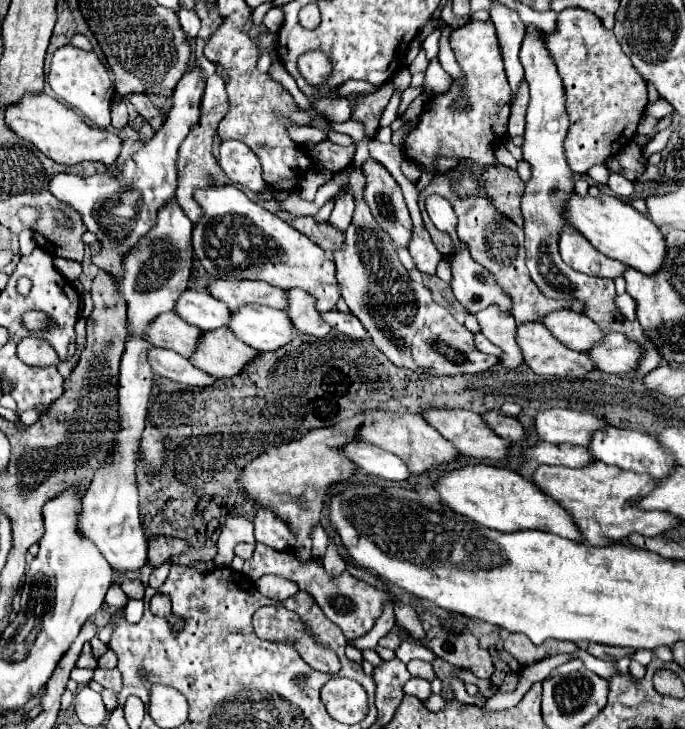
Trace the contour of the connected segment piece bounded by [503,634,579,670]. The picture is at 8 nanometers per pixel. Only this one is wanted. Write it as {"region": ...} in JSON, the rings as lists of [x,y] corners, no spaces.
{"region":[[[507,634],[503,640],[505,650],[519,662],[519,666],[525,670],[531,664],[553,656],[553,654],[573,654],[577,652],[577,644],[573,642],[559,642],[559,640],[547,640],[541,646],[531,644],[531,640],[525,634]]]}

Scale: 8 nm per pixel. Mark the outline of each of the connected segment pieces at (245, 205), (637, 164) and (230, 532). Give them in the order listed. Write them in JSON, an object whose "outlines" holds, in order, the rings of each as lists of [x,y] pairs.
{"outlines":[[[[235,184],[197,188],[193,198],[203,210],[193,230],[193,248],[211,276],[225,280],[261,280],[283,290],[301,288],[315,298],[319,312],[335,308],[339,298],[335,264],[319,244],[291,228],[281,216],[249,200]]],[[[625,146],[625,148],[615,156],[617,162],[619,162],[621,168],[623,168],[623,176],[627,176],[631,182],[637,180],[639,174],[645,170],[645,166],[641,164],[639,154],[641,154],[641,148],[639,148],[639,146]]],[[[230,516],[221,530],[219,540],[217,540],[219,552],[215,556],[215,564],[217,566],[231,566],[233,550],[239,542],[255,544],[253,522],[242,516]]]]}

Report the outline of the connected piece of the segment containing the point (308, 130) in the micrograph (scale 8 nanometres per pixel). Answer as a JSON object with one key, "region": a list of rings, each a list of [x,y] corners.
{"region":[[[289,122],[287,124],[287,132],[289,132],[289,136],[291,136],[291,140],[293,142],[303,142],[303,144],[317,144],[317,142],[321,142],[321,140],[325,140],[327,138],[327,134],[323,132],[323,130],[317,130],[317,128],[313,128],[313,126],[299,126],[299,128],[293,128],[293,124]]]}

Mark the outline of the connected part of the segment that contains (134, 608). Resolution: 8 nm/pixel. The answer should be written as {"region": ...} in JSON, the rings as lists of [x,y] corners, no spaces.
{"region":[[[129,600],[125,606],[125,614],[129,622],[139,622],[143,616],[143,600]]]}

